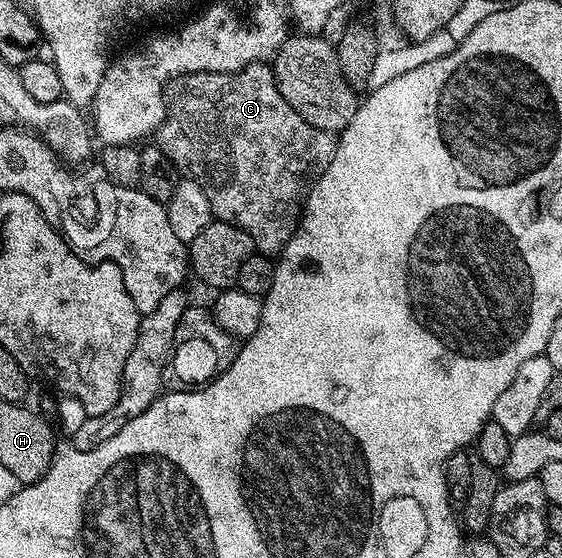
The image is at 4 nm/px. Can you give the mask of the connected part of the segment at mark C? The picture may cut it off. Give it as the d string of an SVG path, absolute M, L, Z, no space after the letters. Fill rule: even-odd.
M264 62L253 63L243 71L232 73L228 71L190 73L184 76L176 84L176 87L177 92L174 95L172 92L171 102L168 104L165 113L165 121L155 132L156 147L176 165L182 176L195 180L205 190L207 201L211 201L214 220L230 223L239 229L243 229L251 237L253 246L258 252L280 253L287 245L287 241L291 241L297 224L301 221L301 213L305 210L305 203L309 199L311 189L319 181L319 177L327 169L327 165L331 165L335 146L334 136L328 131L320 131L311 125L307 125L307 121L303 121L303 117L299 117L299 113L295 113L295 109L291 109L291 105L287 105L287 101L283 101L283 93L279 93L279 85L273 76L273 68Z

